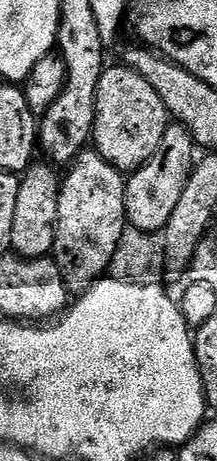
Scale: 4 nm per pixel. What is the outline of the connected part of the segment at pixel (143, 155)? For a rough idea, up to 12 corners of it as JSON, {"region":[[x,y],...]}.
{"region":[[104,67],[93,148],[130,174],[169,117],[139,72]]}

